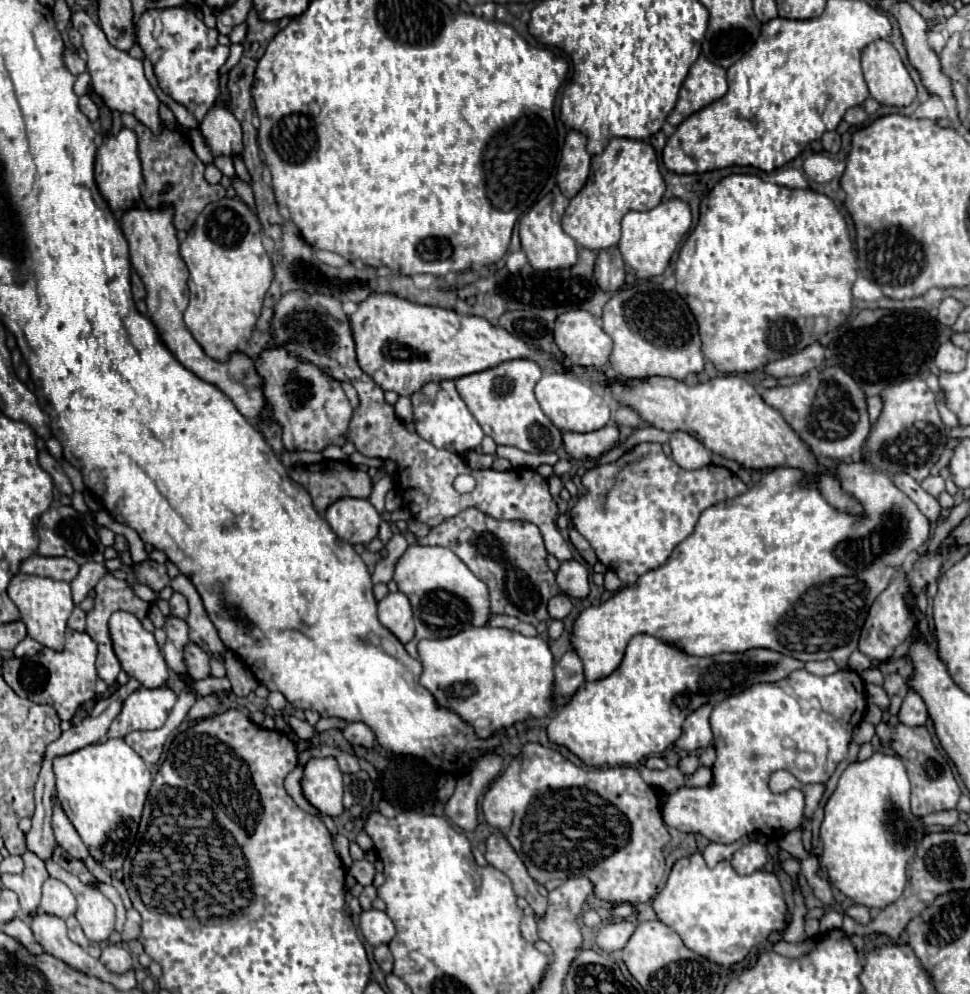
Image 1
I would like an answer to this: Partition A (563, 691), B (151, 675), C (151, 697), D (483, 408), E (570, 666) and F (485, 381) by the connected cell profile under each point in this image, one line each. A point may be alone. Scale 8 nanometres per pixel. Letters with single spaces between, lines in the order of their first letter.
A E
B
C
D F

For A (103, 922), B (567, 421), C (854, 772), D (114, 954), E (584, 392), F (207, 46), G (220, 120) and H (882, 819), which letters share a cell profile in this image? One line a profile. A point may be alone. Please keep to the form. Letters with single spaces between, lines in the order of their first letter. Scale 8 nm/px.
A
B E
C H
D
F
G

